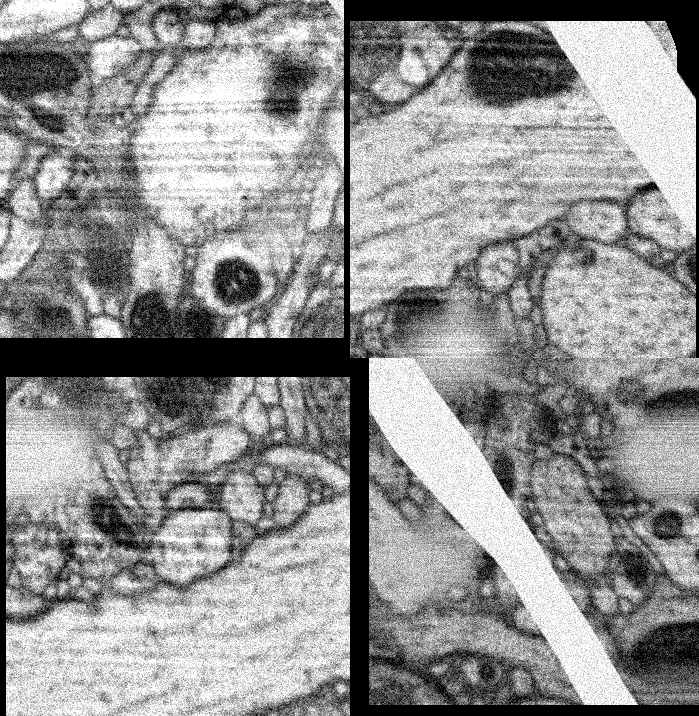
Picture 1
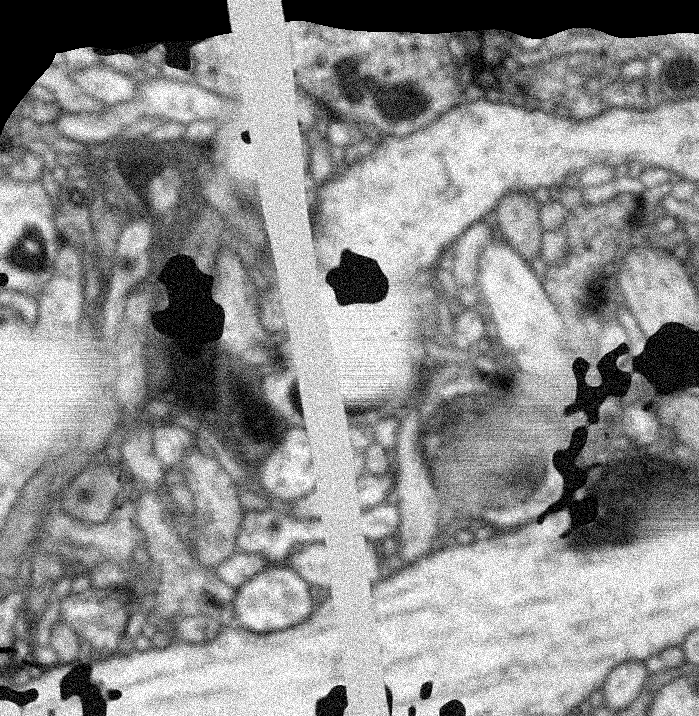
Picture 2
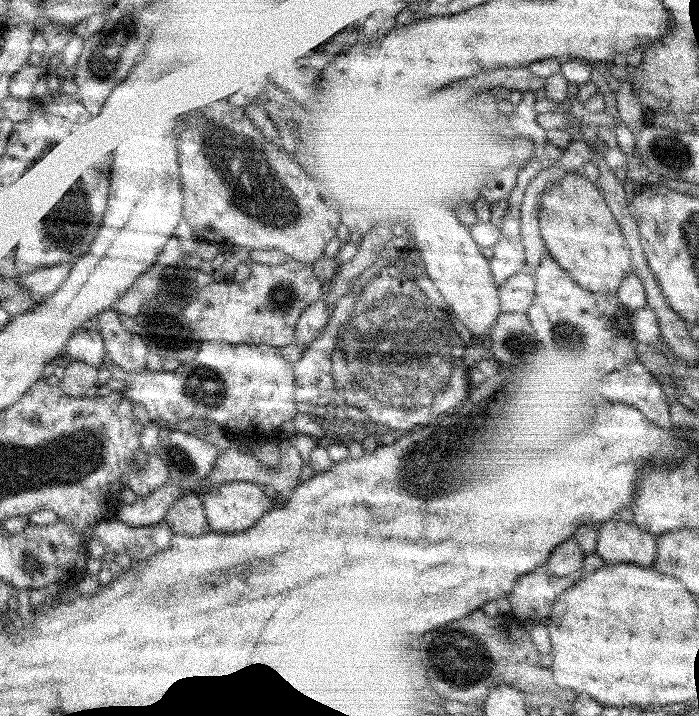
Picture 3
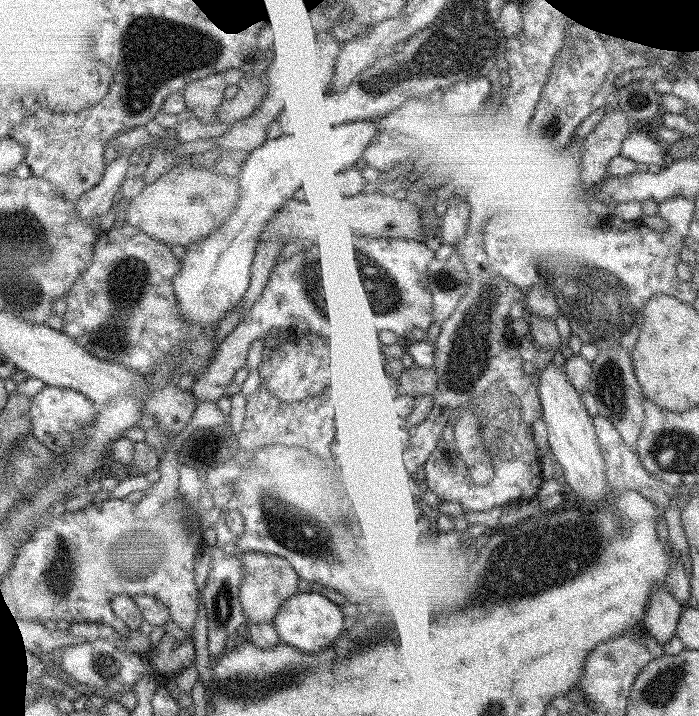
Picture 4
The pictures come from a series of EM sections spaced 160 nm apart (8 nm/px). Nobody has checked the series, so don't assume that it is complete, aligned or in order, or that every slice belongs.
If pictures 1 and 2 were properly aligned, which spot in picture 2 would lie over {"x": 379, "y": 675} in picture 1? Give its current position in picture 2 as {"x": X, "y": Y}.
{"x": 501, "y": 408}

